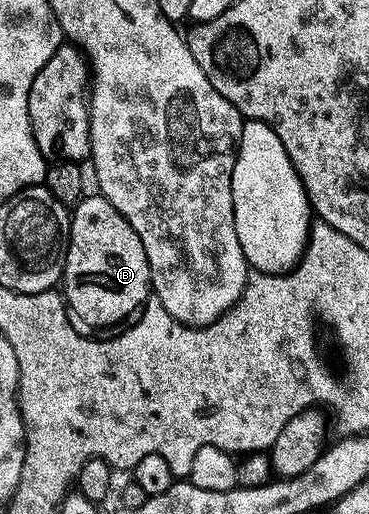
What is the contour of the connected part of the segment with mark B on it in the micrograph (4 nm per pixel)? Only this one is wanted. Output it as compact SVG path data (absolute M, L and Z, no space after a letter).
M84 196L74 206L67 267L61 282L71 326L84 335L99 335L102 329L130 322L153 296L149 255L145 255L141 235L107 197L94 196Z

